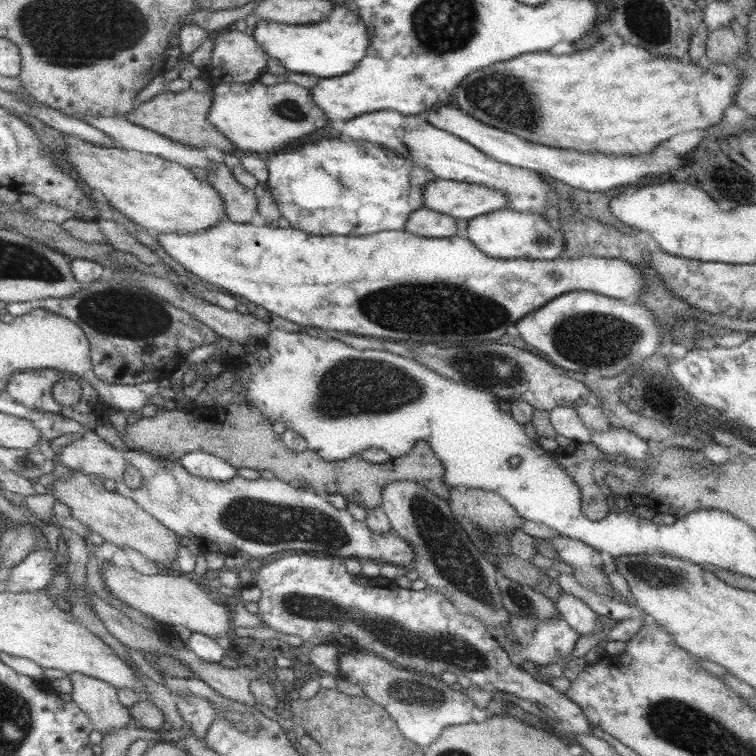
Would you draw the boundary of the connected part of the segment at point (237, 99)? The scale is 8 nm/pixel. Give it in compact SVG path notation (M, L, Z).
M261 80L252 83L222 83L214 87L216 100L211 112L211 123L216 125L241 150L272 152L286 148L302 136L314 134L318 128L328 128L327 112L316 103L313 89L294 82L272 86Z

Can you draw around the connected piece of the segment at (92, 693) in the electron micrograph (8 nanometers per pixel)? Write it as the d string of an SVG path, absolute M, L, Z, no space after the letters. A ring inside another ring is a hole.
M83 672L69 675L75 684L75 701L92 717L97 731L105 735L122 730L134 719L131 707L123 703L115 684Z

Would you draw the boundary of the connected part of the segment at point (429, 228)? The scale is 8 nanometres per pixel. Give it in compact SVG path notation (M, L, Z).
M424 207L412 213L404 229L428 238L451 237L458 232L455 217Z

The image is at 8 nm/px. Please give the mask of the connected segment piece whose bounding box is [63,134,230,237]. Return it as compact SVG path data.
M64 134L67 147L64 158L78 172L83 182L100 190L126 217L147 233L158 237L168 233L195 233L214 227L221 220L230 219L220 191L210 183L196 178L196 174L179 162L166 160L155 154L127 148L105 147L96 143L74 140Z

